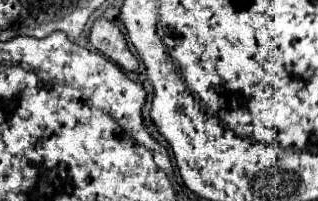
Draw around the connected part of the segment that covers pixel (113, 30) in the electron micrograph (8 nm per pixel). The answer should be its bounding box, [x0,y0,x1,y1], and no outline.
[89,18,139,72]

